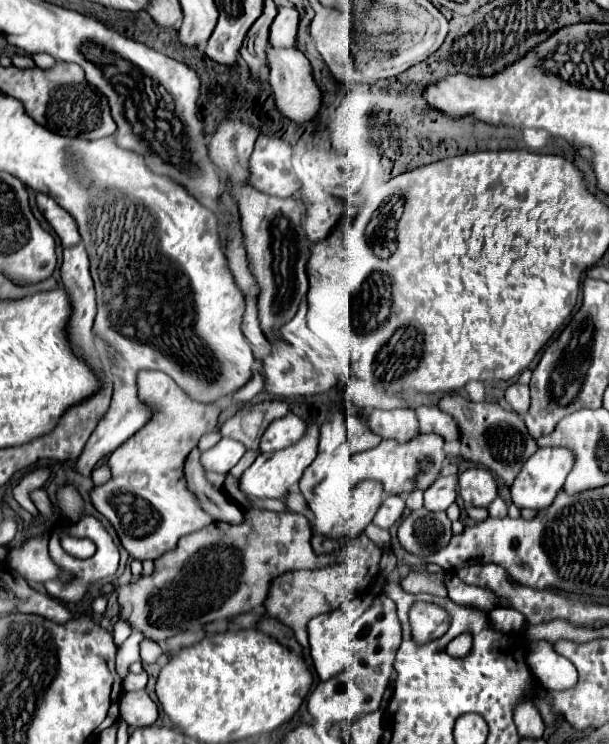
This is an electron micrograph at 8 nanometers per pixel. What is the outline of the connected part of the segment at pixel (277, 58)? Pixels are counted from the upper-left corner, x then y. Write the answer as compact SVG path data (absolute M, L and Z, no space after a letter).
M272 45L268 47L266 55L268 55L268 67L270 67L268 81L272 87L274 103L276 103L278 111L286 119L290 119L298 125L310 121L310 117L314 117L314 113L318 113L318 109L322 107L322 91L318 89L318 85L312 77L310 61L298 49L274 49Z

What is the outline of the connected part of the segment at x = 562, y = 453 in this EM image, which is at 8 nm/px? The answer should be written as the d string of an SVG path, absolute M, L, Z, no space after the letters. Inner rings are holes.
M538 447L538 451L524 463L522 471L518 473L518 477L514 479L510 491L512 491L512 503L516 507L528 507L534 511L540 511L544 507L548 507L556 493L562 489L566 475L570 473L570 469L574 467L574 455L570 449L564 447Z

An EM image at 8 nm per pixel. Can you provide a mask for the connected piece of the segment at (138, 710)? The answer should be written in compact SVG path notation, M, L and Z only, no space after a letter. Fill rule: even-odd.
M124 691L120 699L120 717L130 727L148 727L158 719L158 707L146 691Z

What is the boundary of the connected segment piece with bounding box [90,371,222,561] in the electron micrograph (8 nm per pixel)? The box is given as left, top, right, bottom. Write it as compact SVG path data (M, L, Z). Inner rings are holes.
M162 371L138 373L138 397L140 397L140 401L146 401L146 405L150 405L154 417L150 417L150 421L140 429L140 433L134 433L134 437L130 437L130 441L124 441L118 449L114 449L114 453L108 459L108 465L112 469L112 479L100 487L94 487L90 491L90 499L92 499L92 505L96 507L96 511L112 523L112 527L116 529L116 533L120 537L122 547L134 559L144 561L144 559L156 559L156 557L164 555L166 551L176 547L178 537L194 533L214 521L198 505L196 497L188 491L186 479L182 473L182 465L184 465L184 459L190 453L190 449L196 447L198 439L204 433L216 429L218 415L222 409L218 403L202 405L202 403L186 397L186 393L182 393L182 389L178 389L174 379L166 377L166 373L162 373Z

